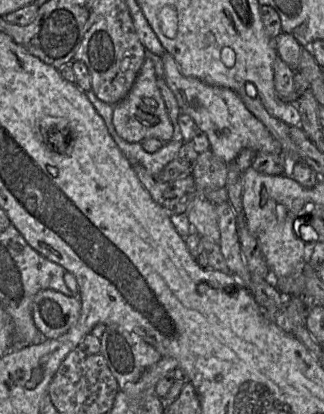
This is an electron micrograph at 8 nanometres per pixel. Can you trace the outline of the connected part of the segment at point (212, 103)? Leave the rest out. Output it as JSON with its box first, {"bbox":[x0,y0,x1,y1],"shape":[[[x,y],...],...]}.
{"bbox":[161,52,284,164],"shape":[[[168,52],[162,55],[161,60],[164,80],[174,94],[181,113],[189,115],[196,127],[206,134],[210,149],[215,156],[229,164],[235,161],[244,148],[284,154],[281,144],[271,135],[265,125],[247,109],[236,92],[226,87],[207,84],[194,77],[184,76]]]}

